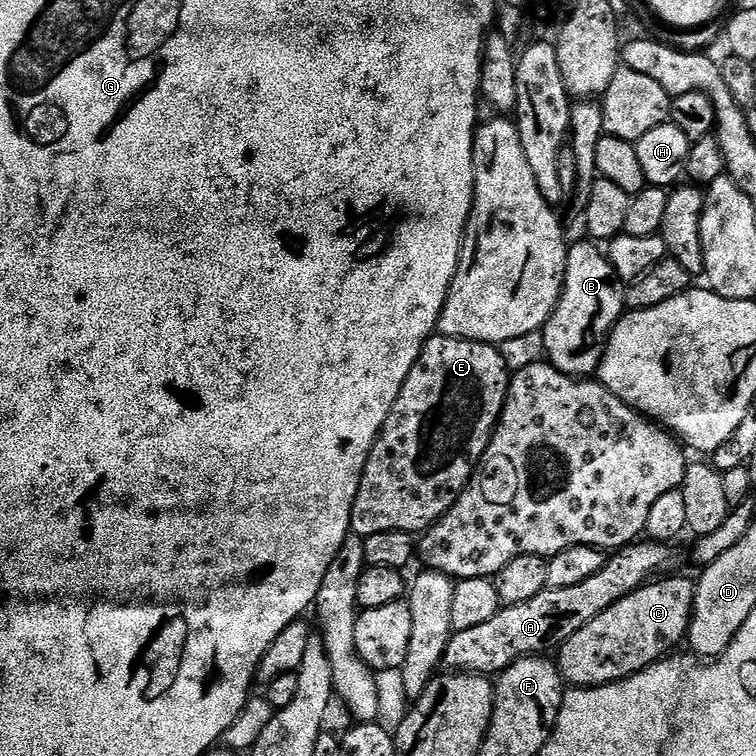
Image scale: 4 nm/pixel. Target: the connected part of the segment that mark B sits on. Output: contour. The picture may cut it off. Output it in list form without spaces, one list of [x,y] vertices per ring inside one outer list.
[[[592,242],[573,243],[569,247],[564,289],[558,306],[542,329],[547,363],[573,378],[592,378],[599,373],[604,346],[626,311],[625,285],[607,255],[595,247],[599,248]]]

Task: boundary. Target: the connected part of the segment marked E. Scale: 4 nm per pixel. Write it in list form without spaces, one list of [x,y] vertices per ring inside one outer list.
[[[432,335],[422,346],[418,362],[414,362],[414,370],[406,374],[406,382],[366,458],[352,507],[351,535],[363,538],[382,534],[382,530],[423,534],[437,524],[464,493],[477,466],[484,459],[484,451],[500,423],[508,397],[509,379],[508,367],[497,345]]]

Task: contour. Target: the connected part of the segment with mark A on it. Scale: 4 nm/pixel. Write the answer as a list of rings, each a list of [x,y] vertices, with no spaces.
[[[633,542],[609,555],[604,561],[602,570],[578,586],[549,588],[542,590],[530,602],[518,602],[501,607],[490,622],[482,626],[473,626],[470,630],[453,631],[446,646],[443,667],[456,674],[475,674],[495,677],[505,672],[515,660],[523,656],[538,656],[547,653],[547,648],[555,649],[565,644],[586,622],[594,622],[614,602],[637,592],[660,572],[672,560],[672,552],[664,542]]]

